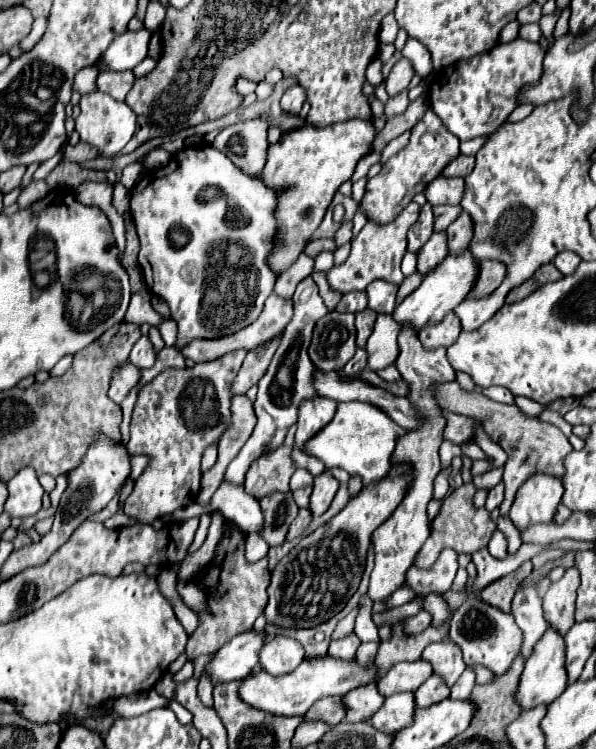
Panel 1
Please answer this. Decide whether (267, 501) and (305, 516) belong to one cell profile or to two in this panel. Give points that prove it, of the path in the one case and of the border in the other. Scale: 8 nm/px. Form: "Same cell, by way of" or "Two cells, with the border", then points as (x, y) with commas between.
Two cells, with the border (285, 540), (286, 534), (288, 533), (288, 528), (290, 527), (290, 524), (296, 519), (299, 509)

